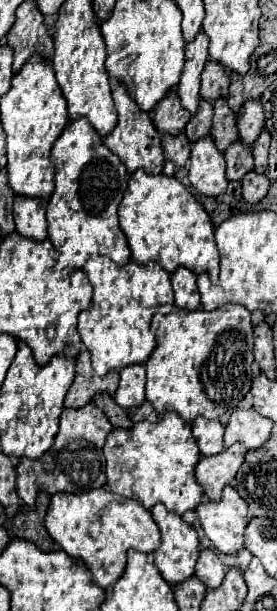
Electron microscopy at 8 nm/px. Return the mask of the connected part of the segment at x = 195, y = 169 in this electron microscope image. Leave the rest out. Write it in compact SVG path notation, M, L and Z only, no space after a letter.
M212 135L192 143L188 179L192 187L204 195L220 195L226 191L226 165L224 155L216 149Z

